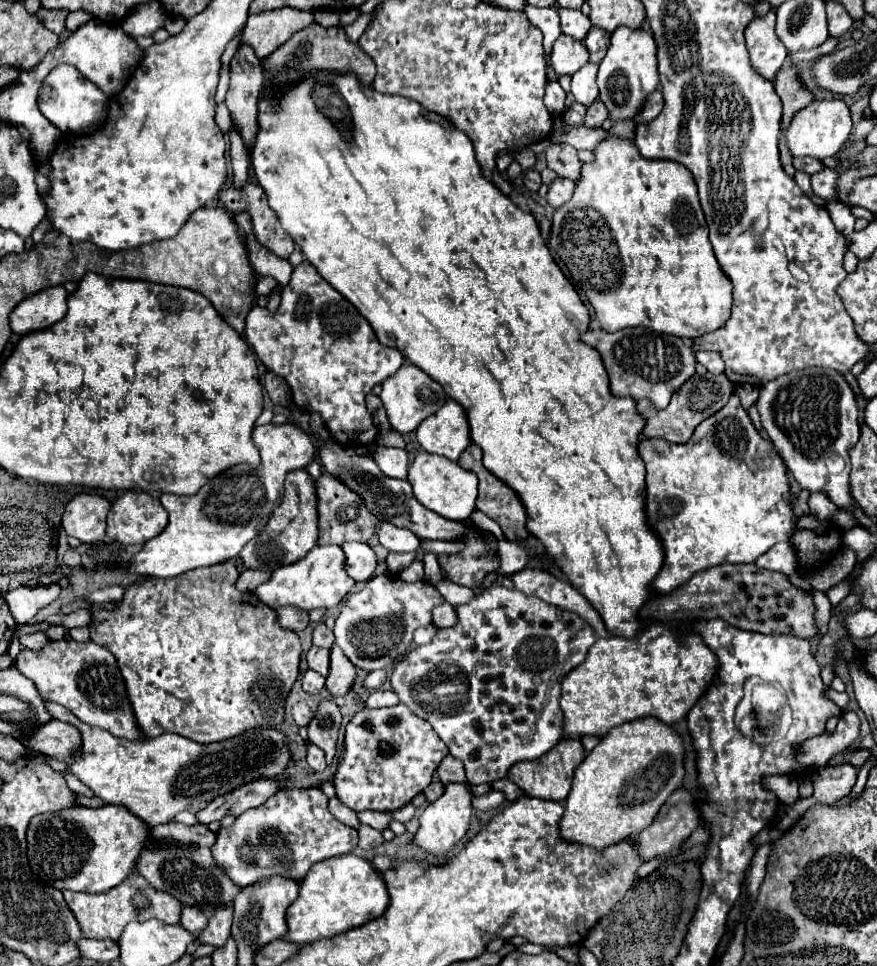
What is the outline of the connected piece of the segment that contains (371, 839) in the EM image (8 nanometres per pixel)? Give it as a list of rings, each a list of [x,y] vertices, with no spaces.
[[[359,825],[357,831],[359,831],[359,847],[365,851],[371,851],[383,843],[381,833],[369,825]]]

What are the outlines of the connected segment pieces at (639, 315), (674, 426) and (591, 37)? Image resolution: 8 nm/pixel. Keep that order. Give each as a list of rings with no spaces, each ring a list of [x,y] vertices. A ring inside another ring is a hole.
[[[609,137],[595,147],[595,161],[583,165],[583,173],[581,173],[581,179],[575,187],[573,197],[565,205],[555,209],[549,249],[557,261],[557,265],[565,273],[565,277],[571,279],[575,289],[579,289],[587,295],[587,299],[589,299],[591,307],[595,309],[595,315],[597,315],[597,319],[605,331],[619,331],[623,327],[647,327],[647,329],[653,329],[657,333],[671,333],[675,337],[697,339],[705,333],[711,333],[711,331],[717,331],[719,327],[723,327],[731,315],[731,303],[733,303],[731,289],[733,287],[731,287],[729,277],[723,273],[723,269],[719,269],[715,253],[711,249],[707,223],[705,223],[705,217],[703,217],[703,211],[699,205],[697,185],[695,185],[691,173],[675,161],[651,161],[651,159],[641,157],[639,149],[629,139]]]
[[[707,373],[707,375],[691,377],[691,381],[687,381],[679,391],[675,391],[667,409],[655,409],[651,405],[651,401],[643,399],[637,403],[637,411],[643,413],[647,419],[643,435],[645,437],[663,437],[671,443],[687,443],[691,439],[695,427],[701,421],[709,419],[713,413],[717,413],[719,409],[723,409],[727,405],[733,391],[735,391],[735,385],[731,385],[731,381],[727,379],[725,373],[721,373],[721,375]]]
[[[591,27],[589,29],[589,33],[587,33],[587,37],[585,37],[585,45],[587,45],[587,49],[589,49],[589,53],[591,53],[591,63],[601,63],[601,59],[605,57],[605,51],[607,51],[607,47],[609,47],[609,33],[607,31],[603,31],[603,29],[599,29],[599,27]]]

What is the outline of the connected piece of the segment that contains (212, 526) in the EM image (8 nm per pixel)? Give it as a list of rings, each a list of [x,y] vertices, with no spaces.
[[[291,423],[259,425],[253,429],[253,441],[261,453],[257,467],[239,463],[213,477],[195,495],[161,495],[161,505],[169,513],[169,525],[143,545],[133,557],[129,573],[177,577],[197,567],[217,565],[237,557],[245,543],[263,531],[269,515],[281,501],[285,475],[295,469],[305,469],[315,457],[315,445],[307,433]]]

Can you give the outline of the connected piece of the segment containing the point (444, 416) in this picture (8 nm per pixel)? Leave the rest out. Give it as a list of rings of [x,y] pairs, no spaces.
[[[449,399],[437,413],[417,427],[417,441],[427,453],[457,461],[471,443],[469,423],[461,405]]]

